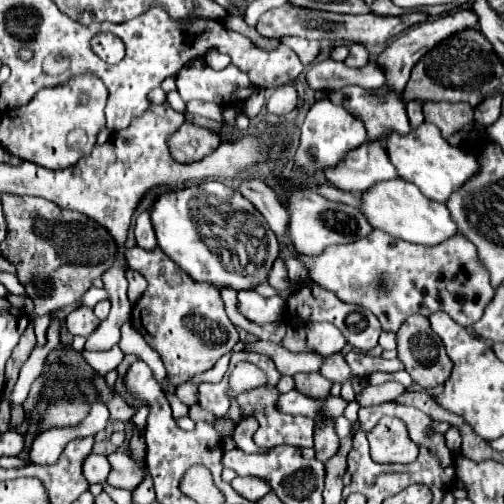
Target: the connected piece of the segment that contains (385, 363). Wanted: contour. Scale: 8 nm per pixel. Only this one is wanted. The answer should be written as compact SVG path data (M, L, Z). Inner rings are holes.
M350 350L348 354L344 354L344 360L352 368L354 376L372 374L372 372L396 372L396 370L404 370L404 364L398 358L384 360L384 358L374 358L374 356L368 356L364 352L356 352L356 350Z

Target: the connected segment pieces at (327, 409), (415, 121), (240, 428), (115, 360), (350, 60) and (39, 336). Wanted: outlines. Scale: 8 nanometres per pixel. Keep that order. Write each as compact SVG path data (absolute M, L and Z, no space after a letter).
M330 396L330 398L326 398L326 402L324 402L320 412L322 412L324 420L336 420L338 416L342 416L344 408L346 408L346 402L340 396L336 396L336 398Z
M410 100L406 104L406 108L408 108L408 116L410 116L412 128L416 128L418 124L422 124L422 104L418 100Z
M248 417L243 419L235 428L233 439L237 447L247 454L267 454L270 449L266 447L258 447L253 442L254 432L258 429L259 424L255 418Z
M120 348L97 352L83 350L82 356L86 362L92 366L92 370L94 370L98 376L104 376L106 372L114 370L114 368L122 362L122 358L124 358L124 354L122 354Z
M352 44L350 46L350 56L344 60L347 66L352 68L360 68L360 66L366 66L368 64L368 50L364 46L358 46L358 44Z
M44 315L34 319L34 331L38 344L44 344L44 342L46 342L46 329L51 320L52 317L50 315Z

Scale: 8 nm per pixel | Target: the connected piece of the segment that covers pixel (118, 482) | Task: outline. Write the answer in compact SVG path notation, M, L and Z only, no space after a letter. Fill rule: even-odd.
M114 452L108 456L110 464L112 464L112 472L108 476L108 484L118 486L118 488L126 488L126 490L134 490L142 480L144 480L144 466L134 462L130 456L122 454L122 452Z

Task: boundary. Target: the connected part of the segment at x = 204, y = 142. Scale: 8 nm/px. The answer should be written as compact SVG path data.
M182 124L180 130L170 138L170 152L176 162L190 164L212 154L220 146L222 138L204 126Z

